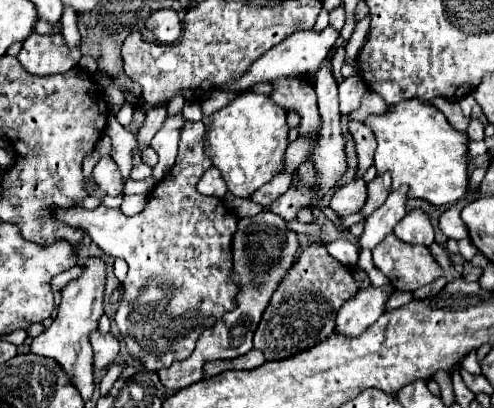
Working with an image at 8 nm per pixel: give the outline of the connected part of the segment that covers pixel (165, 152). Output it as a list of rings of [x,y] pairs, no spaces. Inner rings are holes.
[[[168,116],[162,124],[162,128],[156,132],[156,136],[150,140],[150,148],[154,148],[158,154],[158,163],[153,168],[152,175],[159,182],[170,171],[175,163],[178,152],[178,140],[182,134],[182,128],[186,126],[184,116]]]

